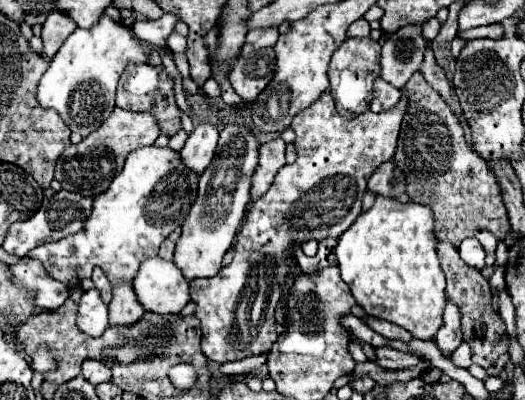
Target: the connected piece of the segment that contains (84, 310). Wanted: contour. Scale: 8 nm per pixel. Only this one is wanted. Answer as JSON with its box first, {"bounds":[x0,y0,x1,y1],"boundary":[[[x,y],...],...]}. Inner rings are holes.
{"bounds":[78,288,108,336],"boundary":[[[96,288],[88,290],[82,294],[82,298],[78,300],[78,330],[82,330],[84,334],[92,334],[102,336],[104,330],[108,328],[108,308],[102,302],[100,294]]]}

